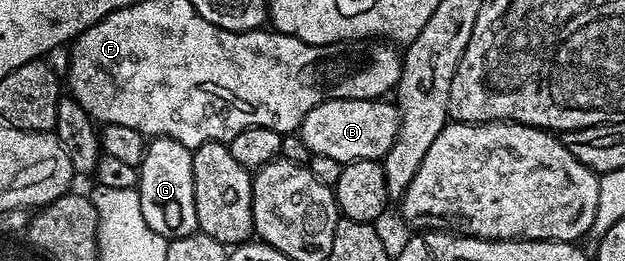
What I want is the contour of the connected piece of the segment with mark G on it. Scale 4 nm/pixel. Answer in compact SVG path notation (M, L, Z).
M153 138L145 145L138 173L142 220L149 228L169 240L197 233L192 150L173 138Z

